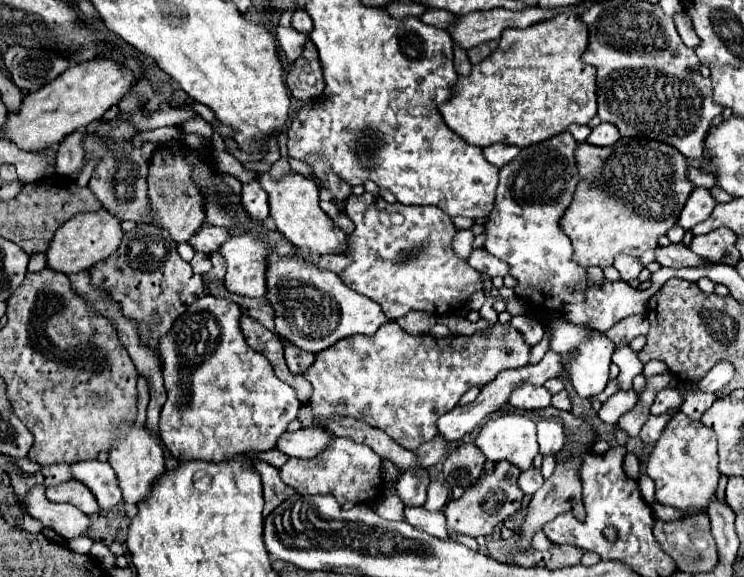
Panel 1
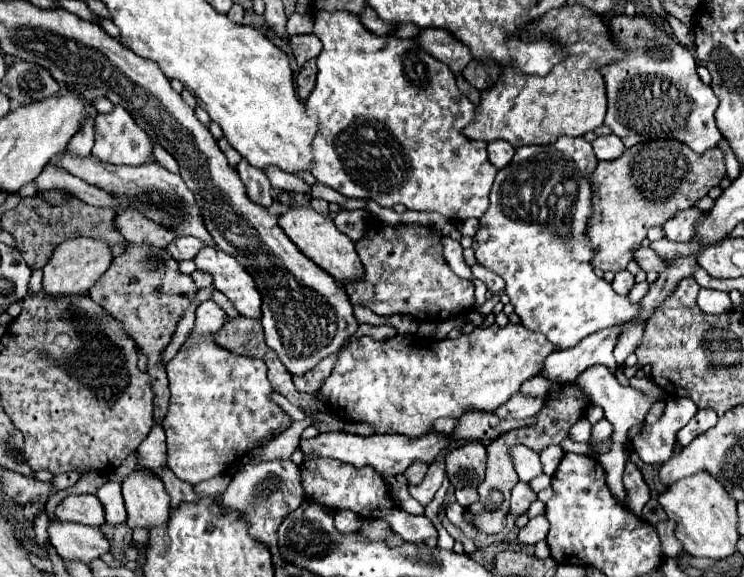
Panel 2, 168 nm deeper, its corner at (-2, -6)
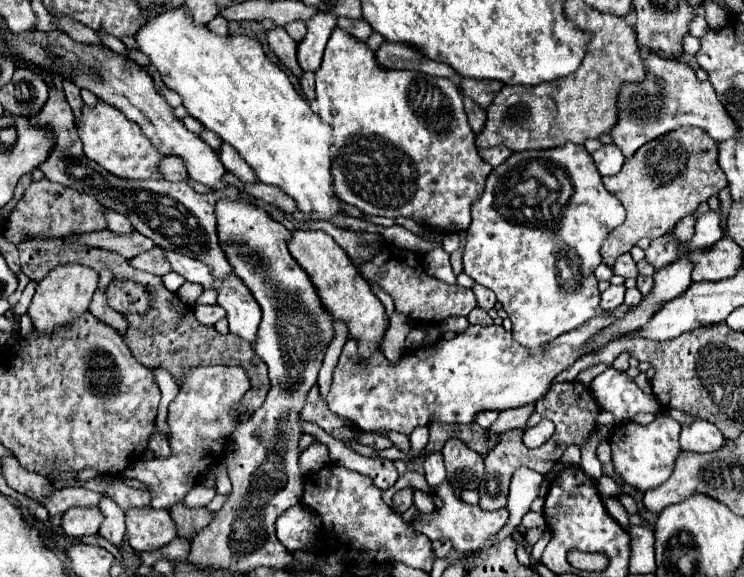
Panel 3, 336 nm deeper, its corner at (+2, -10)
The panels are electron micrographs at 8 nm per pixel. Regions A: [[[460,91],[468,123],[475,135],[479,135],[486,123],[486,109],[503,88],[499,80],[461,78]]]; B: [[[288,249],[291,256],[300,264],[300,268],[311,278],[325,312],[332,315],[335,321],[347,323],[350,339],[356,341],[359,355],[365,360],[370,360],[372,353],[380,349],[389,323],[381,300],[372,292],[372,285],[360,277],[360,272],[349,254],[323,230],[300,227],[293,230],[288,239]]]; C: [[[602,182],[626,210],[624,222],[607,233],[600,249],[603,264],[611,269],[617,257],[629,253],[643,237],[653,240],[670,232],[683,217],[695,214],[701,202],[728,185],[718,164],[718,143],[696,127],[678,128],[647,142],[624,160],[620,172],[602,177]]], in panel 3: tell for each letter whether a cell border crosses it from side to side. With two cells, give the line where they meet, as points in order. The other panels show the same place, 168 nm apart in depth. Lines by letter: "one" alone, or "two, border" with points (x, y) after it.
A: two, border (462, 95), (468, 95), (480, 107), (485, 109)
B: one
C: one

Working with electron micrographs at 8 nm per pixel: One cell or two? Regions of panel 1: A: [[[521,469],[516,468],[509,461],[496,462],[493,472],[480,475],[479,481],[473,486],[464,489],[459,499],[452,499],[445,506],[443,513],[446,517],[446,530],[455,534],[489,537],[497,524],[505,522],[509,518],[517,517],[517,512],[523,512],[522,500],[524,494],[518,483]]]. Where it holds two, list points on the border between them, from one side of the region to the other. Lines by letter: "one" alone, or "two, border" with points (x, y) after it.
A: one

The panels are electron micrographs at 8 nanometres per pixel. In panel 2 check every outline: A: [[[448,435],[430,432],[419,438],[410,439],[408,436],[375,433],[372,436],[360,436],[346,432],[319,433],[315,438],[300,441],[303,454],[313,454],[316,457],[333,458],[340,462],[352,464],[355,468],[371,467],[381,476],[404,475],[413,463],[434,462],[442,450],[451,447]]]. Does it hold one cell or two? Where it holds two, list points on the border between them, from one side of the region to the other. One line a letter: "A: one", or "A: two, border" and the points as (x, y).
A: one

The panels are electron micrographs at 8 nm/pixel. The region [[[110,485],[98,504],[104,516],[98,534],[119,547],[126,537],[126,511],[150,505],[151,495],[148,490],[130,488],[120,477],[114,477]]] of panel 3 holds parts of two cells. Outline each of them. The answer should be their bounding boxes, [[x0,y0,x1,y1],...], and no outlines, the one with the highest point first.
[[104,477,151,511],[98,494,126,547]]

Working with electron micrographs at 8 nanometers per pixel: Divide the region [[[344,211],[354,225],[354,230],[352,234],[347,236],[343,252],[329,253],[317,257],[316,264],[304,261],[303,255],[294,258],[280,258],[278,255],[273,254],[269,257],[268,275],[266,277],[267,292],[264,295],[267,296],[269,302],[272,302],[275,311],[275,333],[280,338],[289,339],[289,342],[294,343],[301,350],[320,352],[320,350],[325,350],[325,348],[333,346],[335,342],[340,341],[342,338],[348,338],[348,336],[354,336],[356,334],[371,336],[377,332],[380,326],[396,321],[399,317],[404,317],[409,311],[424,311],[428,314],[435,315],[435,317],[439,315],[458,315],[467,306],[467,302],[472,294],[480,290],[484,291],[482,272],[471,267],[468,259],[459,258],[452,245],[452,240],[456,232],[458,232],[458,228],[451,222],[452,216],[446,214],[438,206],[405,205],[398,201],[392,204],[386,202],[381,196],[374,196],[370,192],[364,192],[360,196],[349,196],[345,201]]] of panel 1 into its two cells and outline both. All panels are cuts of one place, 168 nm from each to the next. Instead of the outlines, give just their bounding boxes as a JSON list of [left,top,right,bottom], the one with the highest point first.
[[317,192,484,321],[264,255,392,352]]

